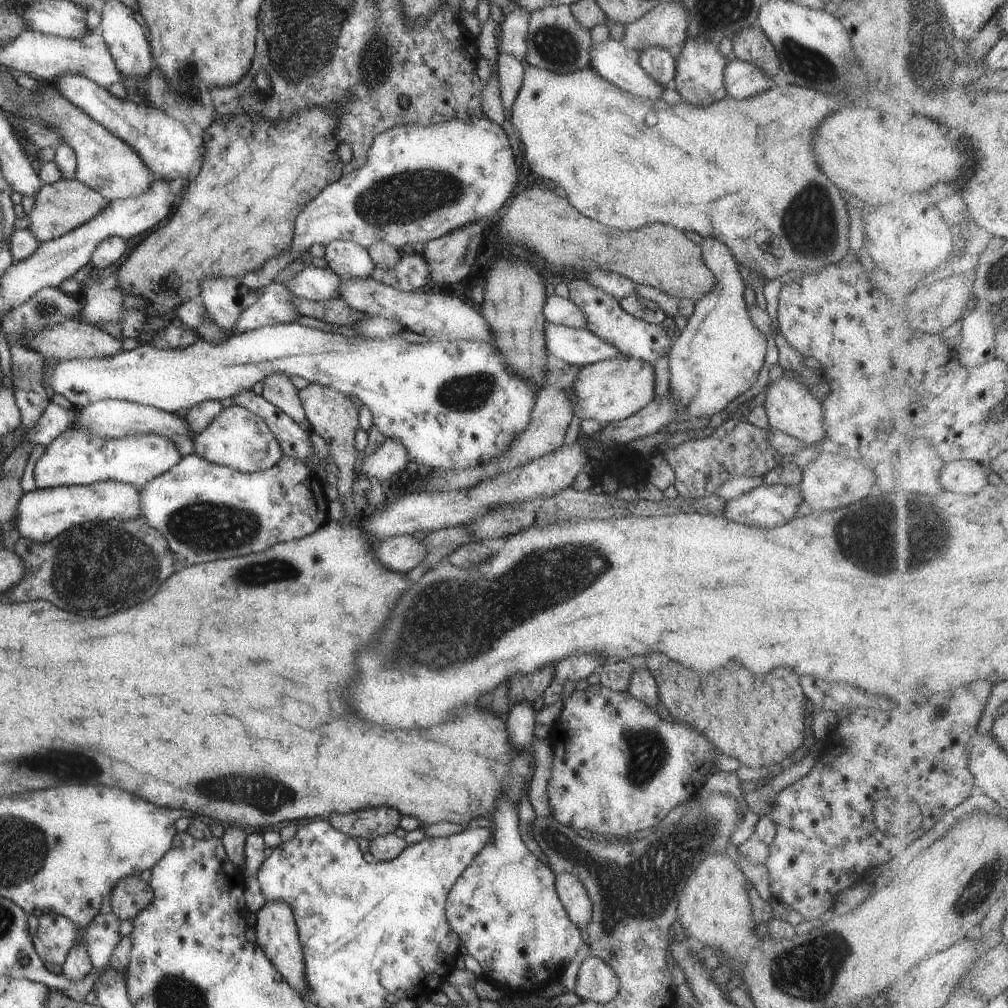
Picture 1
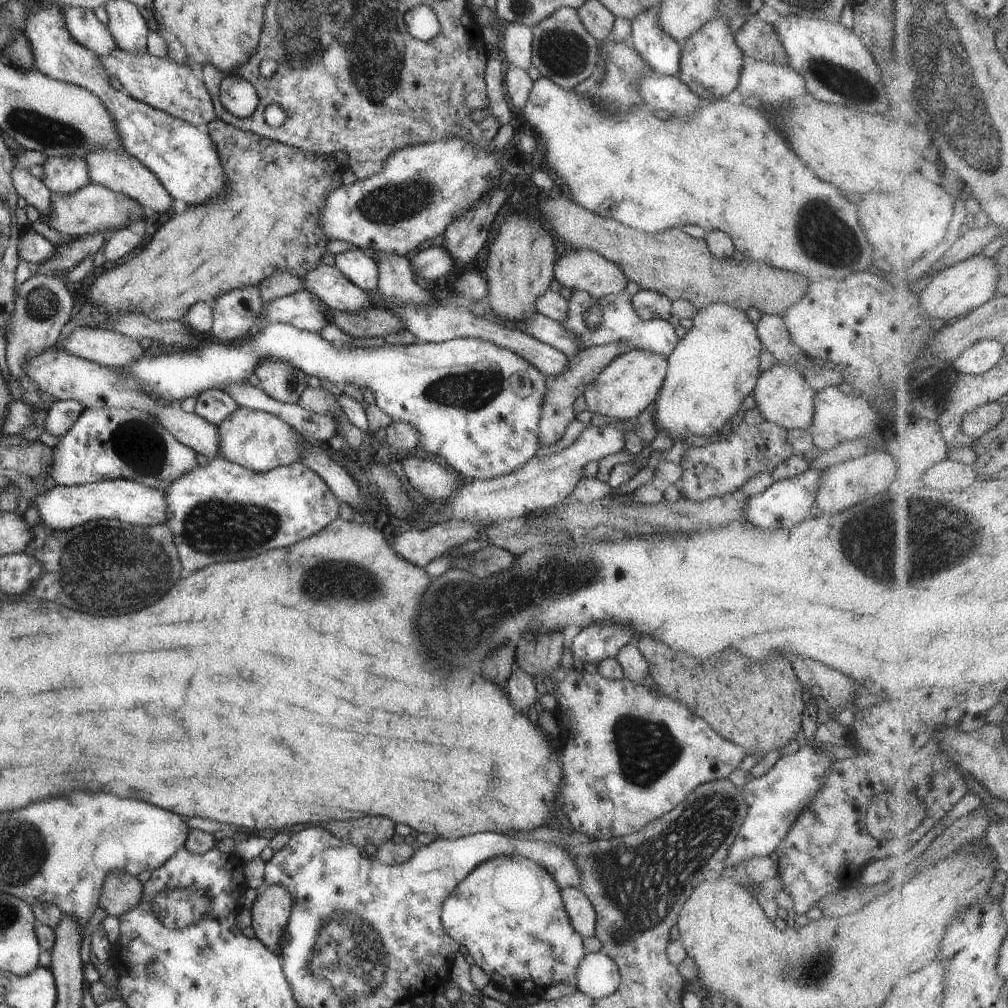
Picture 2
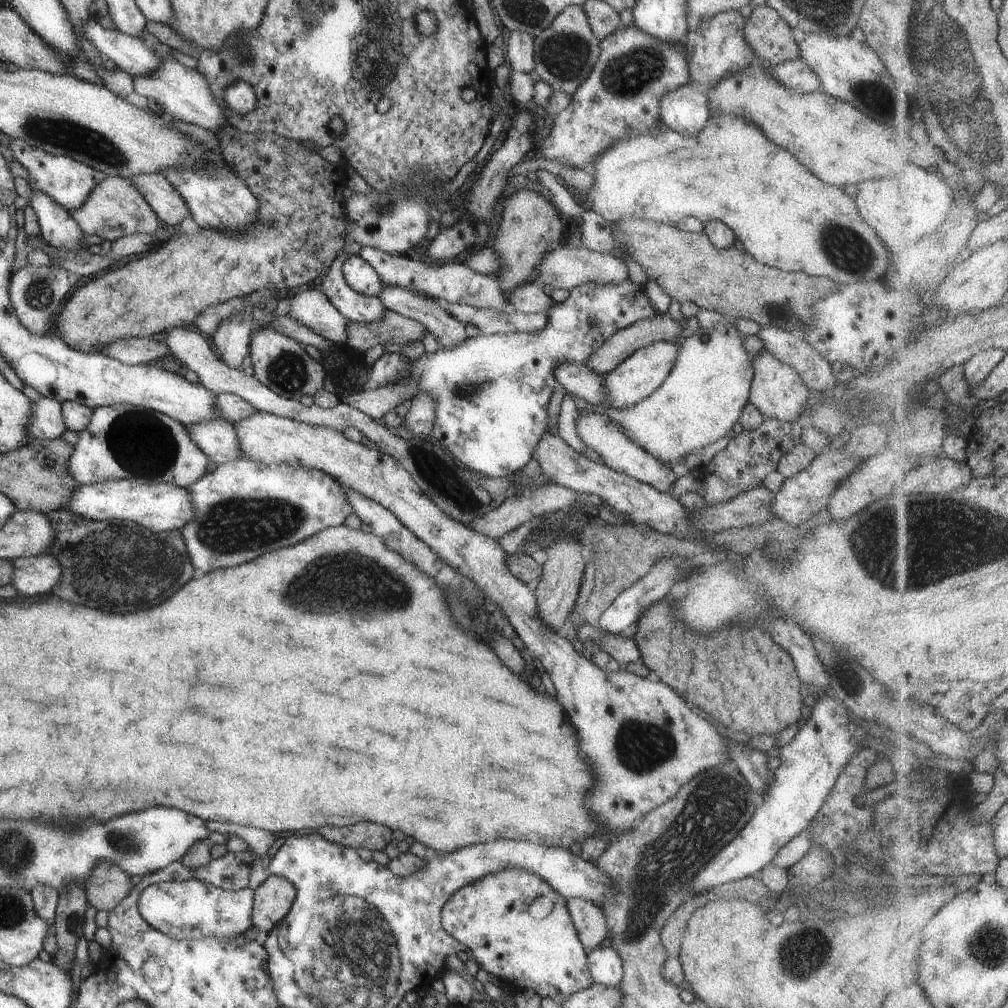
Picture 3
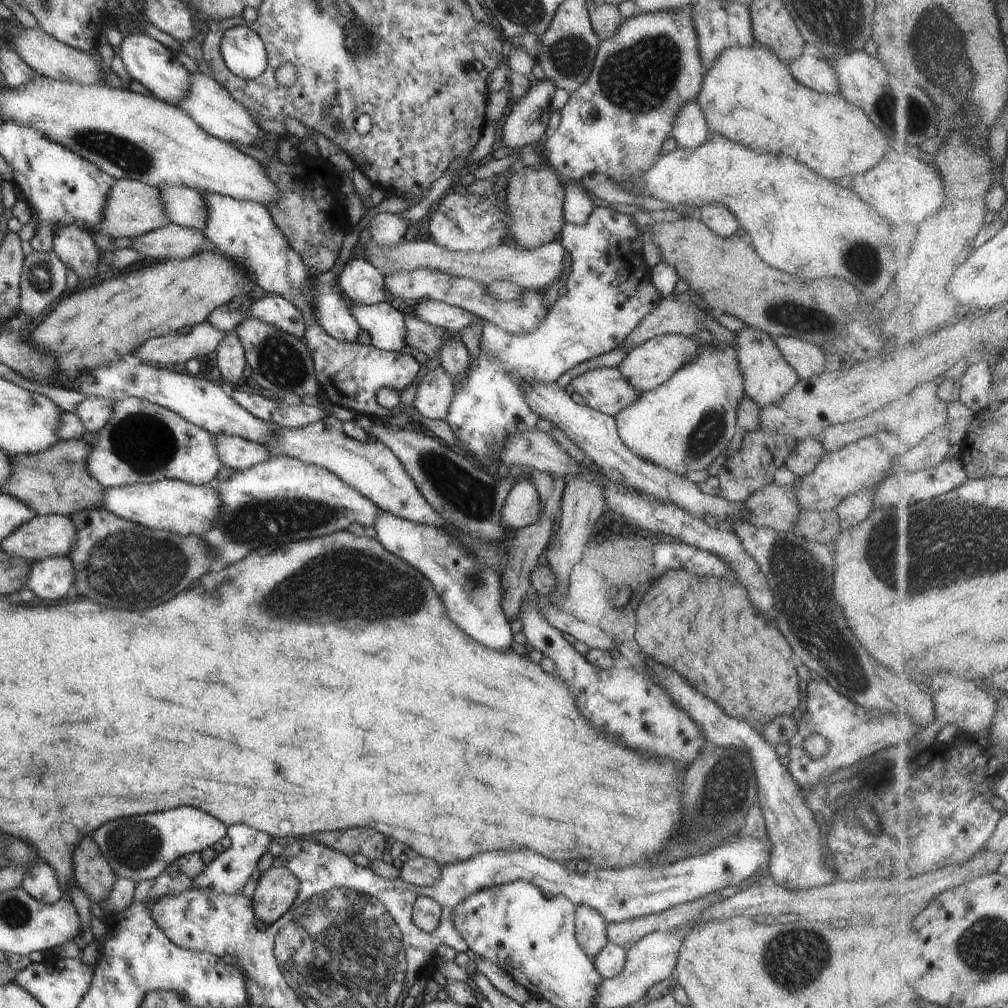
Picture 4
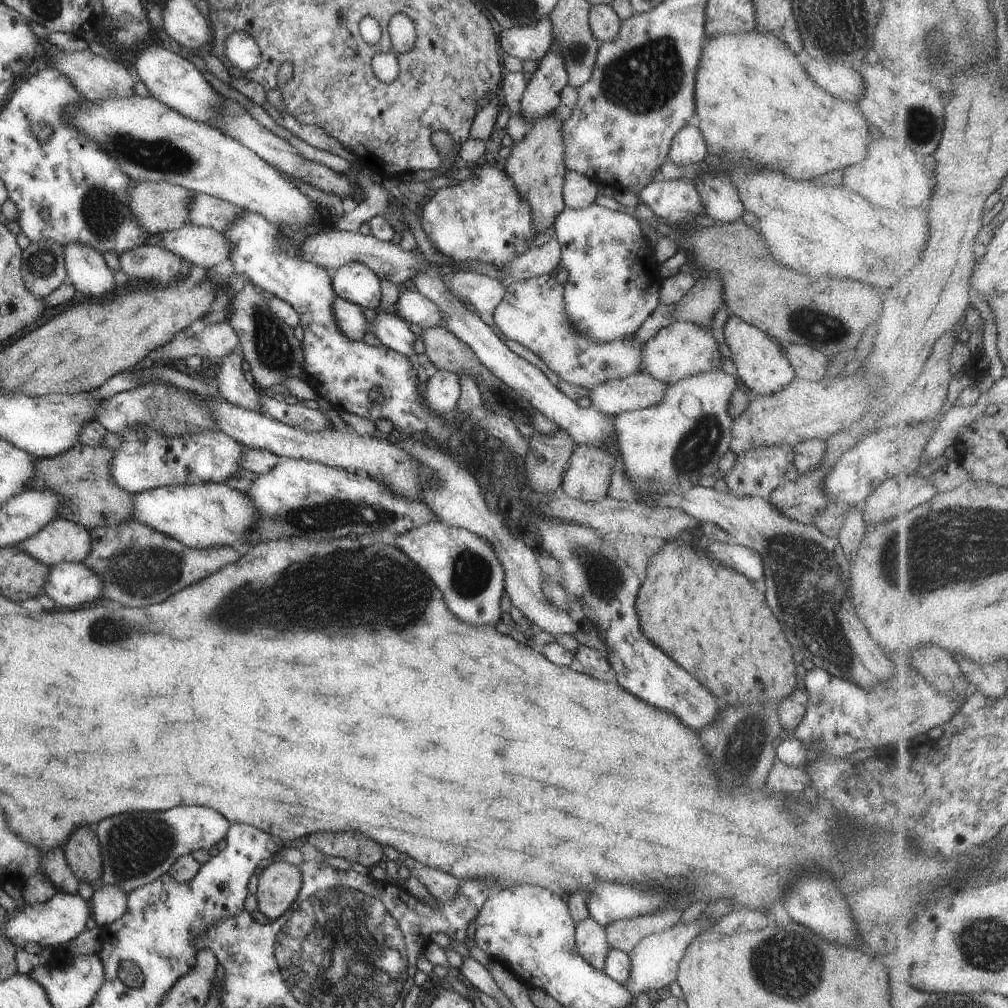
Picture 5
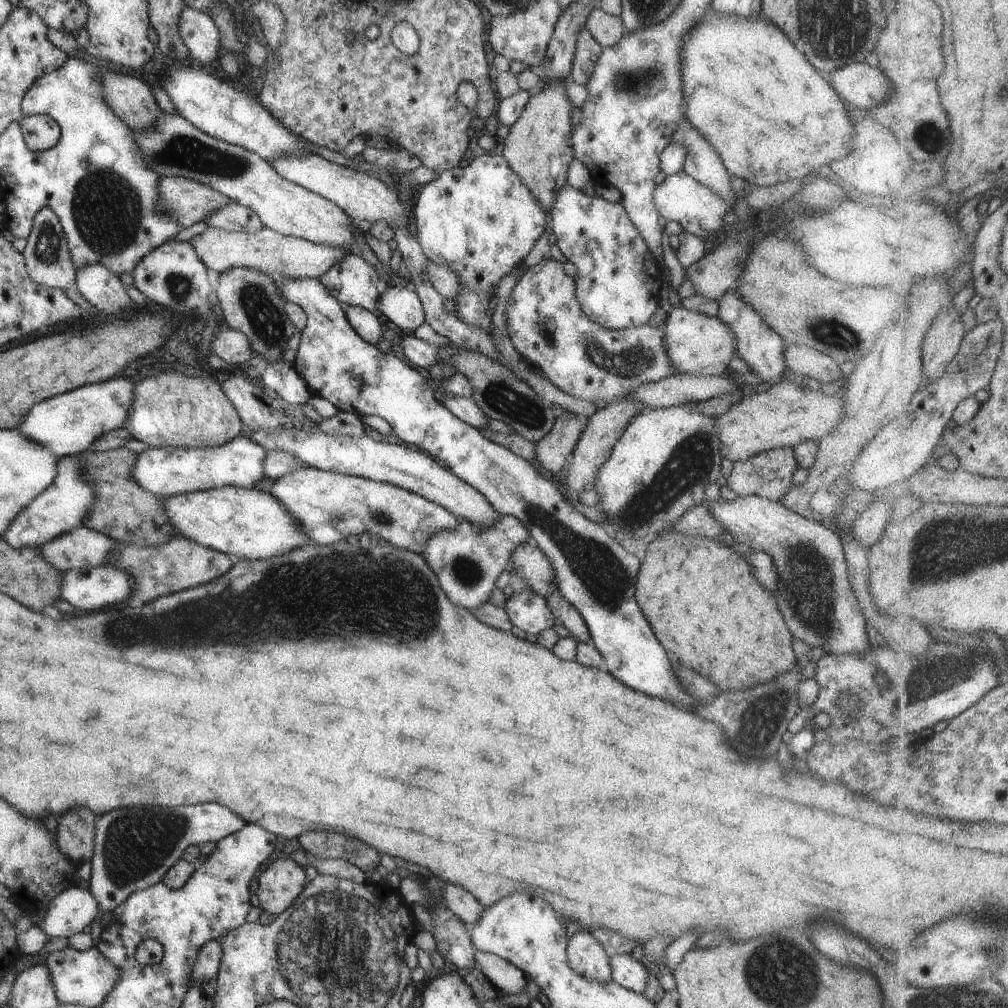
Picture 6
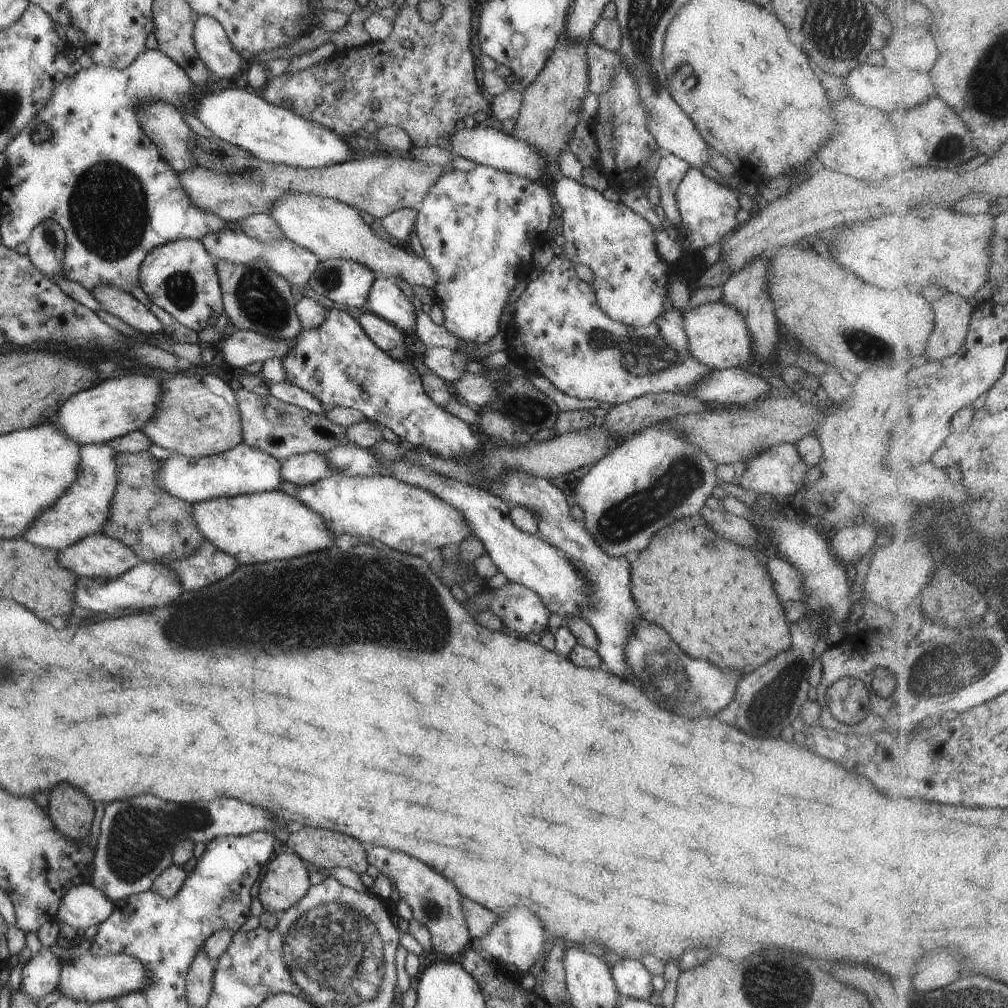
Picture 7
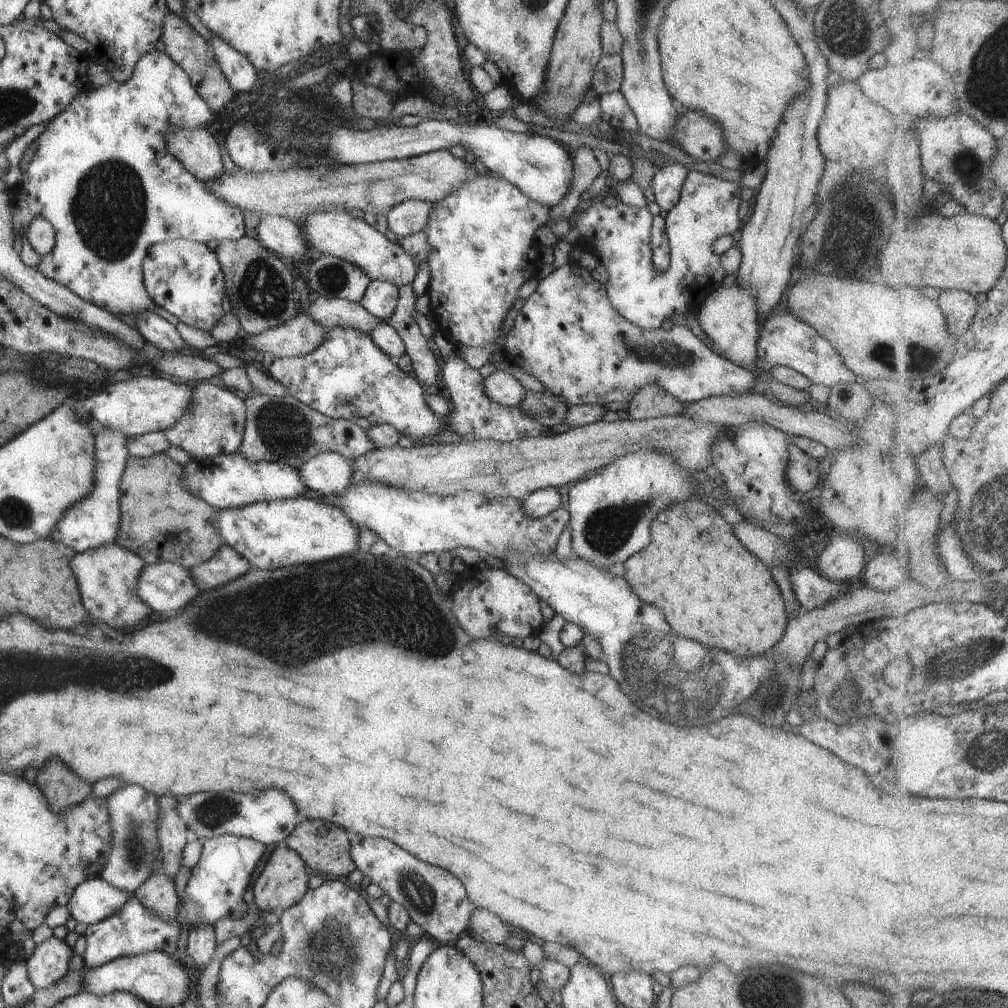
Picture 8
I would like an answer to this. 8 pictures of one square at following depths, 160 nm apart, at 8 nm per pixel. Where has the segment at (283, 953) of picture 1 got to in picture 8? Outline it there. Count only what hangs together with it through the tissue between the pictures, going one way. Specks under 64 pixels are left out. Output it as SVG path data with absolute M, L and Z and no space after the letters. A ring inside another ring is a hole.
M283 843L277 844L269 855L259 876L257 876L257 879L253 882L252 894L256 908L260 912L284 911L303 898L303 895L308 889L308 878L306 864L299 854Z

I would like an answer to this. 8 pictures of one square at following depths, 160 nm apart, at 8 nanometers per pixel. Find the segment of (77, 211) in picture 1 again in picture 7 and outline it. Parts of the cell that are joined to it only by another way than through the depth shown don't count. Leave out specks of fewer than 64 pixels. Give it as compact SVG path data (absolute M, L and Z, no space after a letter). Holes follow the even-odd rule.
M380 151L366 154L358 160L351 159L314 169L258 161L256 167L242 173L218 173L197 166L178 171L176 175L196 207L215 213L224 221L240 221L255 213L267 214L274 207L274 202L287 192L329 197L356 211L363 210L373 218L381 218L399 209L416 209L429 187L449 169L447 165L428 165L408 154Z

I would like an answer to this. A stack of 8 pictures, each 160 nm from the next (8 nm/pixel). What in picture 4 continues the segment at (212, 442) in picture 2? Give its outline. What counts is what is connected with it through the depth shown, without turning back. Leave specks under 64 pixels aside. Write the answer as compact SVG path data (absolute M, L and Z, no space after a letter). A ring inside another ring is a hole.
M217 434L213 440L215 440L215 452L219 462L232 469L249 468L272 458L263 445L244 440L239 436Z

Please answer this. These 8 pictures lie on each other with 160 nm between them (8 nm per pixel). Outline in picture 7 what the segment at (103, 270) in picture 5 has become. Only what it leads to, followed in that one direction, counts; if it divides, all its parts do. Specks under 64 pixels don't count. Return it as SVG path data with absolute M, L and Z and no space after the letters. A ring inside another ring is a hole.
M110 284L95 287L90 293L99 302L102 310L117 316L127 323L127 326L146 336L157 336L157 332L165 328L144 304L133 298L132 294L111 287Z

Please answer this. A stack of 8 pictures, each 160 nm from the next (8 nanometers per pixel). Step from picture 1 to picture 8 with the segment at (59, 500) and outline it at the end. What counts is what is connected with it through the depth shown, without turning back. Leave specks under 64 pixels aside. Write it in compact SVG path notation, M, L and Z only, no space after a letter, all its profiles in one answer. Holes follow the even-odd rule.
M299 496L295 499L275 499L259 501L241 508L218 509L212 525L220 532L225 545L234 548L251 567L265 570L275 570L293 564L313 564L323 560L339 559L357 549L358 528L336 506L323 501L317 502Z

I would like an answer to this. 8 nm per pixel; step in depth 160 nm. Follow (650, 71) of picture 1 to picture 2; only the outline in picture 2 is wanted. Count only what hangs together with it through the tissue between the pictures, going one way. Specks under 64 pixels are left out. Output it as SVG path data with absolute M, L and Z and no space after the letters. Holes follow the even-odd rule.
M649 7L630 20L631 46L655 75L678 71L680 46L658 23L658 8Z

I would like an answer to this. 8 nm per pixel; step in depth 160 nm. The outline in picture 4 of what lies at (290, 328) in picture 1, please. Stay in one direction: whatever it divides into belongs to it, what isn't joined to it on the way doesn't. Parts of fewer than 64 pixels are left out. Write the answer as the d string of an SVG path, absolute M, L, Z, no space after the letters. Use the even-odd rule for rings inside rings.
M603 206L593 207L589 217L585 220L585 224L581 224L581 226L573 226L573 224L564 223L561 232L559 232L559 236L561 236L559 242L561 246L563 246L563 249L565 248L565 250L569 252L569 258L571 259L571 264L568 266L569 276L567 276L567 282L564 284L567 288L565 295L561 296L561 298L559 297L547 308L547 313L543 320L535 326L533 332L529 332L528 334L510 334L503 332L501 328L497 328L495 324L486 323L484 325L482 328L482 336L479 340L479 353L477 357L469 360L469 368L465 370L463 378L455 378L455 376L450 378L452 382L451 403L449 404L449 409L444 419L453 432L455 439L459 440L462 446L466 445L467 449L465 454L471 455L481 466L490 465L492 461L499 460L501 448L503 448L503 444L505 444L505 440L507 440L509 436L521 434L521 432L527 432L527 430L536 428L535 426L539 416L527 406L527 402L525 402L525 398L523 398L523 388L525 388L527 384L549 384L549 382L555 382L564 372L573 368L575 365L608 353L616 347L619 347L621 340L623 340L651 310L654 310L658 306L661 299L659 298L659 294L657 294L657 290L655 290L655 288L651 286L651 282L649 282L649 268L644 263L641 253L636 253L631 250L631 243L639 234L639 228L633 222L632 217L610 210L608 207L603 208Z

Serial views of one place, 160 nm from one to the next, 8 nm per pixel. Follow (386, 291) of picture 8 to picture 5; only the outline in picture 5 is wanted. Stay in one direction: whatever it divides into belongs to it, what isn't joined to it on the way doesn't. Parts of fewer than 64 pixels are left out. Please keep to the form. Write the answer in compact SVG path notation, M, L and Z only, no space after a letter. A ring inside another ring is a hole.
M411 286L401 288L391 310L408 323L415 323L422 329L439 324L442 319L439 308Z

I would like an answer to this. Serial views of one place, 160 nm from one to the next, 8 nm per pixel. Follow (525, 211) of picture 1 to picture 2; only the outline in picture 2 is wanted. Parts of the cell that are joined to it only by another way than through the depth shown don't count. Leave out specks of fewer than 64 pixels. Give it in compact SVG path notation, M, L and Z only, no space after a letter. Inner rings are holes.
M543 198L539 204L540 214L547 218L553 232L557 234L559 241L569 244L573 249L586 248L598 252L607 260L614 262L624 272L627 280L633 280L637 289L651 289L670 301L683 299L693 304L699 310L711 303L725 303L734 309L745 311L749 306L757 308L762 315L777 315L783 318L784 312L794 305L808 289L809 280L800 274L782 271L775 267L763 264L761 261L744 259L738 261L732 257L718 259L710 253L705 239L690 237L681 231L681 228L665 229L658 233L640 231L613 219L603 218L593 212L587 212L585 208L579 208L577 204L569 202L567 198Z

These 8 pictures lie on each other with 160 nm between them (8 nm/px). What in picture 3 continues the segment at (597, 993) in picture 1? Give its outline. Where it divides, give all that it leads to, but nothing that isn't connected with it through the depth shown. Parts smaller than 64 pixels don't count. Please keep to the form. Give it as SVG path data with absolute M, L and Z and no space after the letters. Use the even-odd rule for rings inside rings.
M598 948L586 955L587 972L592 984L619 987L623 977L622 962L613 948Z

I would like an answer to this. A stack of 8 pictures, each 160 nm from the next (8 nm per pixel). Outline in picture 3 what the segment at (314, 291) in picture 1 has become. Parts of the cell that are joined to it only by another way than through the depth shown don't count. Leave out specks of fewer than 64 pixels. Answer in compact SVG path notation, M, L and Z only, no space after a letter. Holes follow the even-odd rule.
M339 251L330 267L323 273L321 291L329 302L348 321L354 323L370 323L381 320L386 308L379 297L368 297L352 291L342 275L341 265L348 257L347 253Z

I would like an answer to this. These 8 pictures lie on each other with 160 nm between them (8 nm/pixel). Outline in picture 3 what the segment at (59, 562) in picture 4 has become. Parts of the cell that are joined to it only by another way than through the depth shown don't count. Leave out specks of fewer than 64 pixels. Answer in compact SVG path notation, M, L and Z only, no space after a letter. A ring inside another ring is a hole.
M42 553L11 560L10 584L25 596L47 594L61 576L61 566L53 556Z

